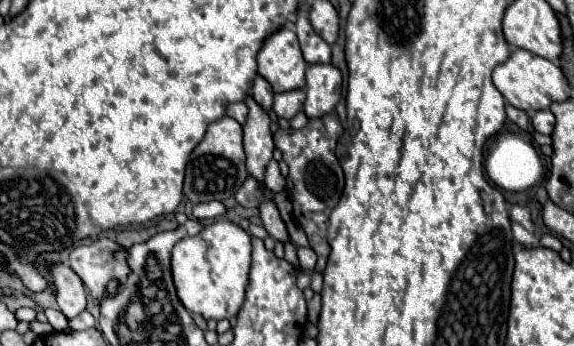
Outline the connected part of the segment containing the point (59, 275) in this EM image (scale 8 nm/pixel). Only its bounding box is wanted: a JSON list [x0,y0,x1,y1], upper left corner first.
[51,265,87,319]

